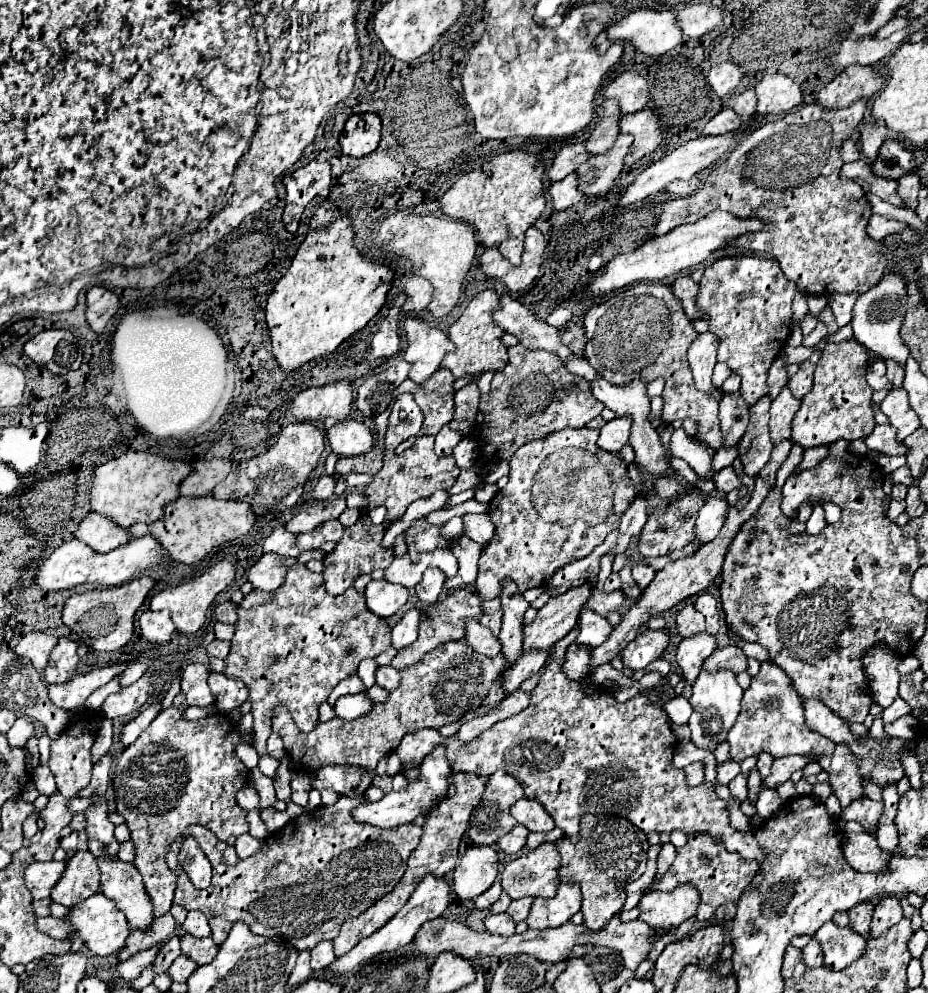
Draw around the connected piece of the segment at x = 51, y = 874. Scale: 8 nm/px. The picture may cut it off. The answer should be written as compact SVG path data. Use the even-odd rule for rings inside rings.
M35 862L25 870L25 882L33 898L49 898L51 888L59 882L67 868L67 862Z

